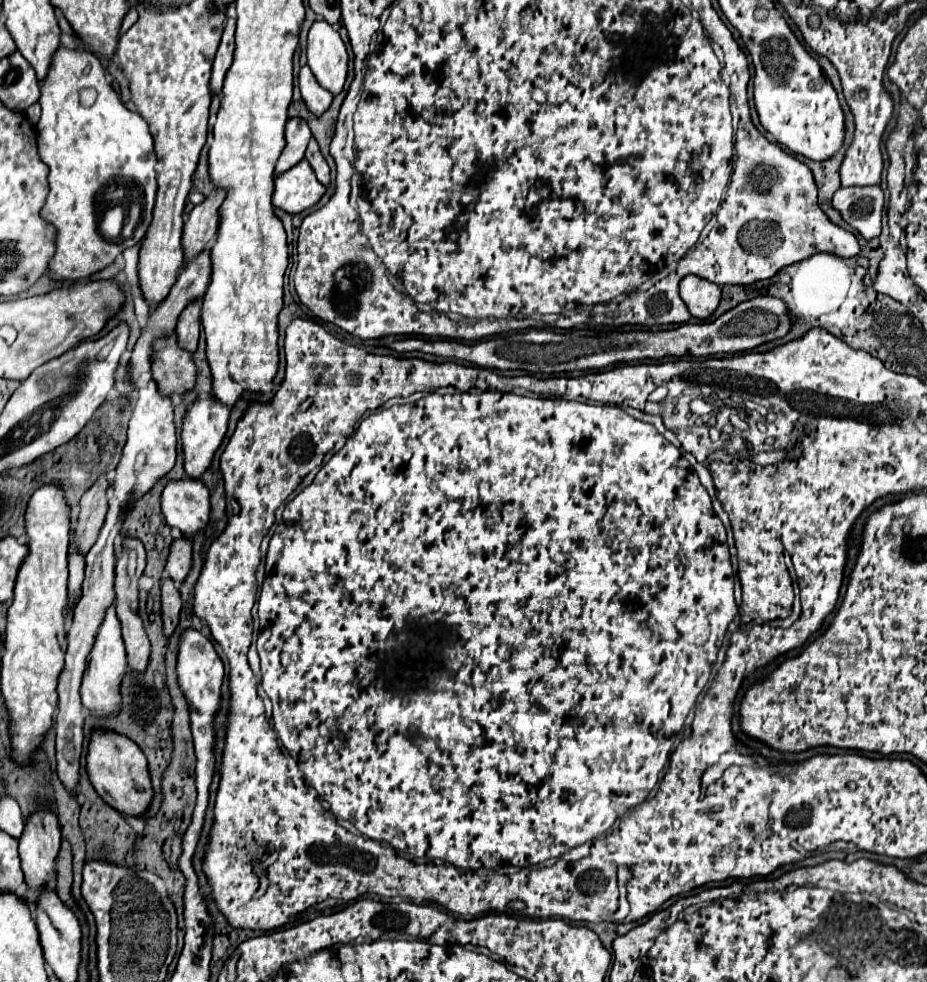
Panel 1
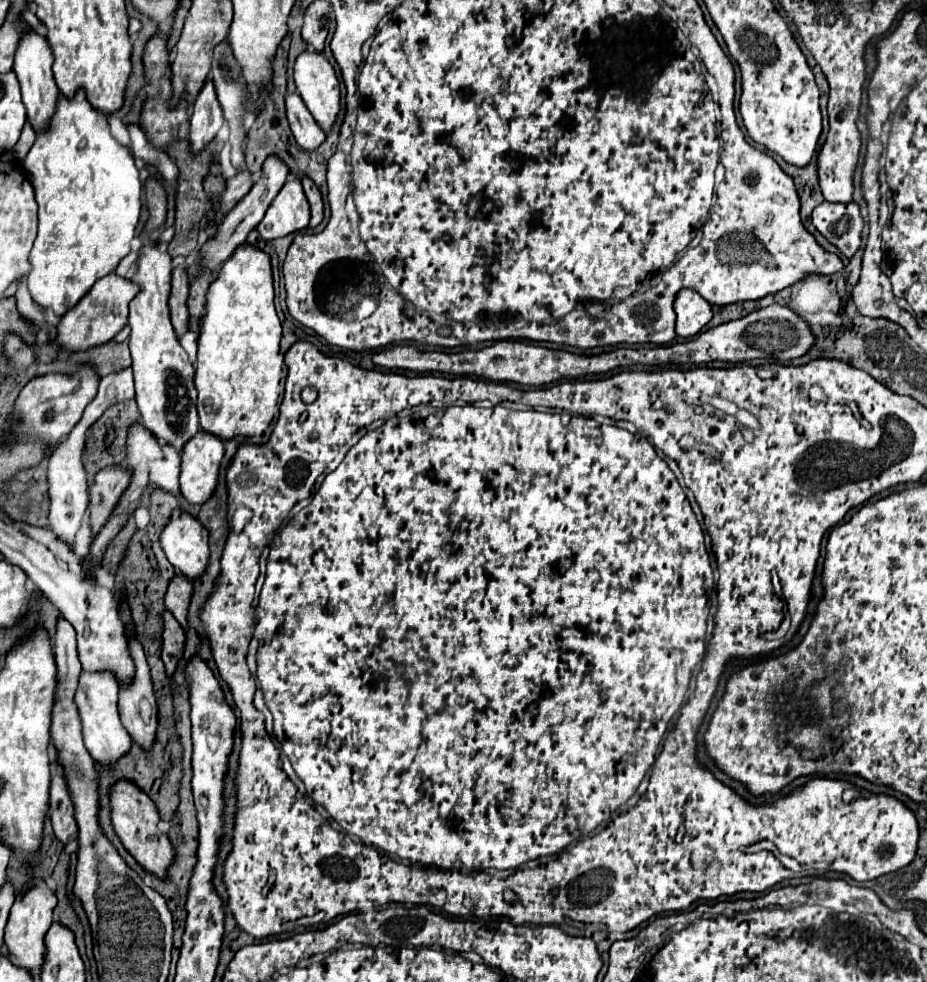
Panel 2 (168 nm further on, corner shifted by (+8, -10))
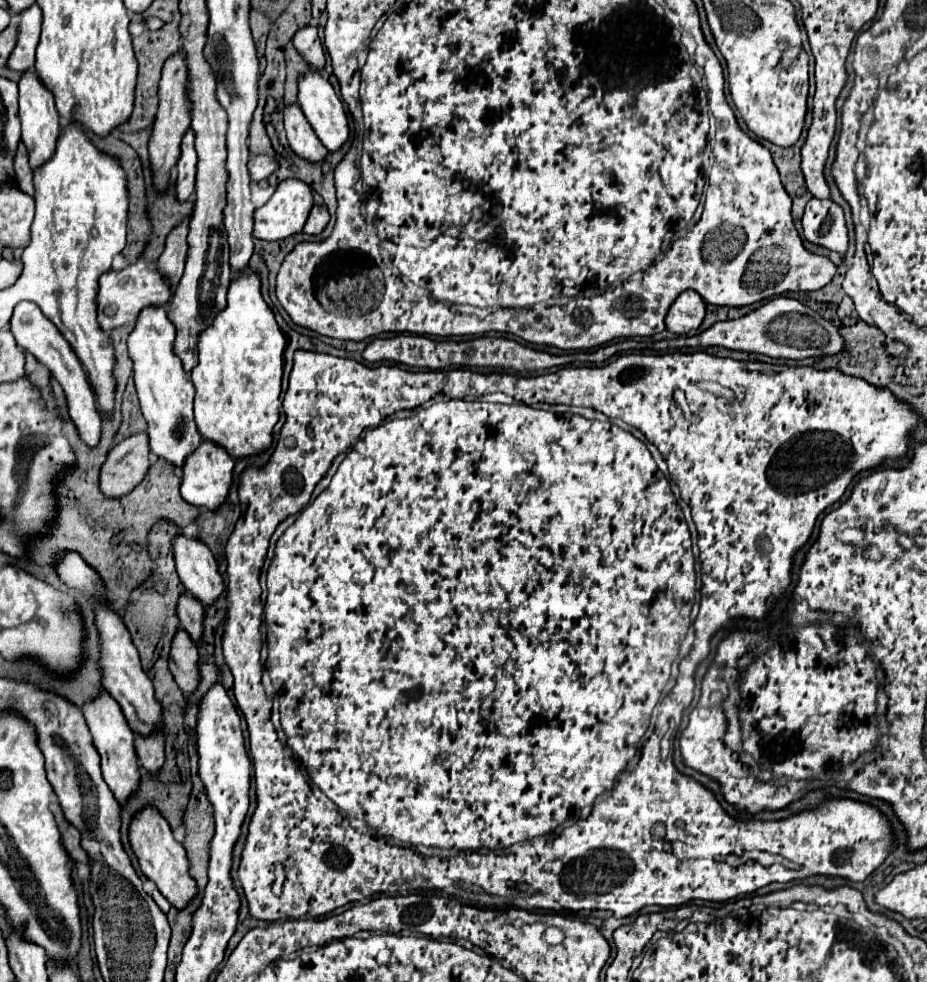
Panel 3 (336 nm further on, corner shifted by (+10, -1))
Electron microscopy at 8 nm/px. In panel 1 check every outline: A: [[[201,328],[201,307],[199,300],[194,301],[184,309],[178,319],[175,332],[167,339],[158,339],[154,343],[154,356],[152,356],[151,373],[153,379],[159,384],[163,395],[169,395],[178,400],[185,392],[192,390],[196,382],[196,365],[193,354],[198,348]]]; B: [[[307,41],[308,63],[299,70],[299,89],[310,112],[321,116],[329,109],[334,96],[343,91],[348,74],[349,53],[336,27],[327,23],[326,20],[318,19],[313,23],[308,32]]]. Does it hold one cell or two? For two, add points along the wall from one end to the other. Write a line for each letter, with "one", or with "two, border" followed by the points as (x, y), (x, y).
A: two, border (174, 332), (176, 344), (192, 354)
B: two, border (307, 65), (316, 80), (334, 95)

